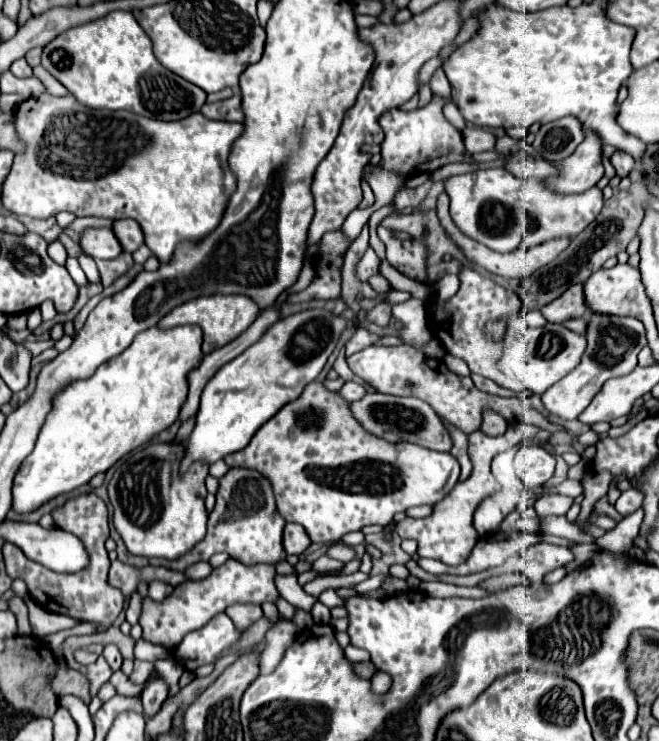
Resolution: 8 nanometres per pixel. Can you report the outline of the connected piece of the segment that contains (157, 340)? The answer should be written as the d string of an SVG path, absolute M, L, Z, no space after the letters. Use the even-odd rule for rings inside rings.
M177 326L171 330L149 328L141 332L125 352L103 362L91 378L73 380L67 386L63 386L53 396L51 410L39 430L39 438L35 442L33 452L23 460L23 464L17 470L13 482L13 512L35 512L45 502L89 484L89 480L95 474L107 472L125 454L147 444L159 432L169 428L177 420L179 408L185 402L189 388L187 376L203 360L201 338L203 336L199 326Z

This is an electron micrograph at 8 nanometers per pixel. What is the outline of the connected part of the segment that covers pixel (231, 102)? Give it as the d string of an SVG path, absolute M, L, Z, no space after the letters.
M237 92L229 100L221 100L215 104L203 104L201 114L211 120L227 120L227 122L243 122L241 110L241 94Z

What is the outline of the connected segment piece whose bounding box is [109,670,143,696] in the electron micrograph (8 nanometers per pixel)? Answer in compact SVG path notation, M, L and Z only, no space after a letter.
M121 670L119 672L115 672L113 676L111 676L111 680L109 680L113 686L115 686L115 690L117 690L117 694L125 694L125 696L139 696L141 694L141 686L137 686L137 684L133 684Z

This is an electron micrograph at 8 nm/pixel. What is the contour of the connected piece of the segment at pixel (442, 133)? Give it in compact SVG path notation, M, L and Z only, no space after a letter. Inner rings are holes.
M435 96L433 102L429 102L425 108L417 108L413 112L403 112L403 110L391 110L389 114L385 112L381 116L381 128L385 132L385 140L381 144L381 156L383 168L389 168L399 174L417 174L417 172L435 172L437 168L449 164L449 162L471 162L469 154L463 148L461 132L451 126L441 110L443 106L451 102L451 98L445 96Z

